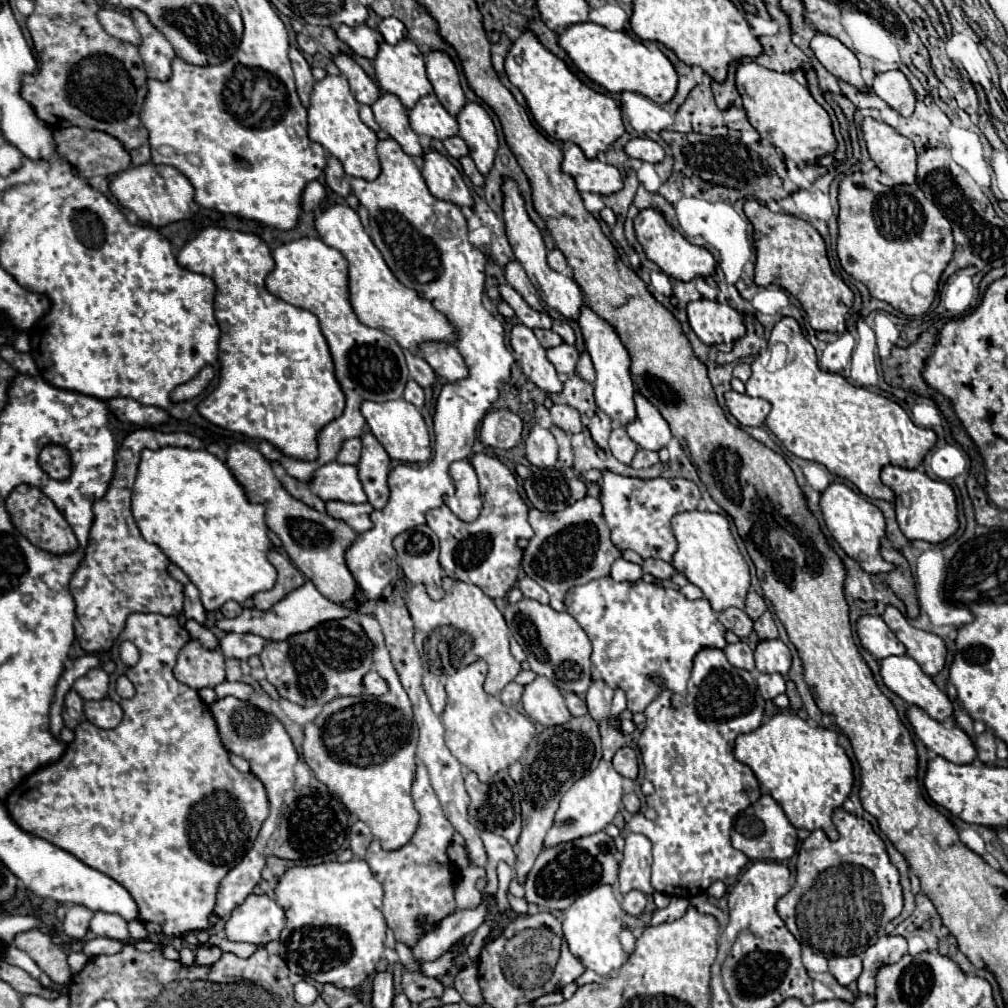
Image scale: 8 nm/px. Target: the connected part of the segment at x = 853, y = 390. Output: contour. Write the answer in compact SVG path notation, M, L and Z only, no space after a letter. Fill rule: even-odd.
M783 317L771 331L769 345L785 343L789 349L787 367L769 373L759 359L753 361L751 377L745 383L749 397L761 397L771 403L771 413L767 415L767 427L771 433L779 437L779 441L797 457L815 461L825 465L833 475L839 475L843 479L849 479L865 497L869 499L883 499L893 501L895 493L883 485L881 481L881 469L885 465L899 465L907 469L917 469L923 463L923 457L927 451L931 451L937 443L937 435L931 429L917 427L909 415L903 411L903 407L891 399L865 389L851 385L843 375L839 373L827 373L817 367L817 357L813 345L803 337L799 323L793 317Z

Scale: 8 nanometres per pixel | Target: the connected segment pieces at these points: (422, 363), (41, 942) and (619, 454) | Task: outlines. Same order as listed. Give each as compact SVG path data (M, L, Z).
M405 351L405 357L407 357L407 367L409 367L409 373L411 377L423 387L433 387L435 381L437 381L437 375L435 371L431 371L431 367L427 367L427 361L421 357L421 355L413 355L409 351Z
M49 927L49 929L51 933L43 933L39 929L19 933L15 937L15 945L27 951L33 957L33 961L49 975L51 981L59 985L69 985L71 969L67 965L67 951L65 947L53 943L55 927Z
M615 427L611 437L609 437L609 447L613 451L613 455L621 461L621 463L631 463L635 451L637 451L637 443L627 435L625 427Z

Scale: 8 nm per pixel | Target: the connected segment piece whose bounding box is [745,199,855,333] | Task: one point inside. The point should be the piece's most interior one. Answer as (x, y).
(790, 253)

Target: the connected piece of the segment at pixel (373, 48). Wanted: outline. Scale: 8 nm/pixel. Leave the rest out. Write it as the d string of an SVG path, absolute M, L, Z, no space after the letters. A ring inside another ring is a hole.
M341 25L337 29L337 37L343 43L347 43L355 55L361 55L367 59L375 59L377 49L383 43L383 35L379 35L379 31L375 31L367 25L359 25L359 27Z

